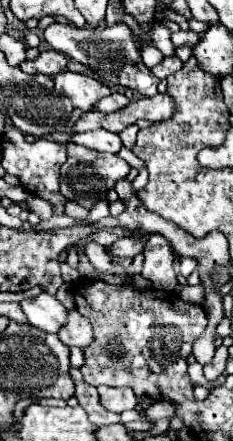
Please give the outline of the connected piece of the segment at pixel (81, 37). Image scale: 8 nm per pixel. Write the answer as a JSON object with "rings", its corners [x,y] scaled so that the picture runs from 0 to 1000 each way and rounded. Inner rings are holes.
{"rings":[[[219,54],[185,73],[202,100],[245,113],[288,122],[296,132],[382,150],[399,163],[416,163],[425,181],[459,186],[476,181],[485,190],[545,195],[562,204],[588,204],[614,218],[665,218],[674,213],[674,190],[682,177],[614,145],[605,136],[605,113],[588,109],[588,95],[571,95],[571,73],[545,54],[494,54],[476,63],[330,63],[305,54]]]}

